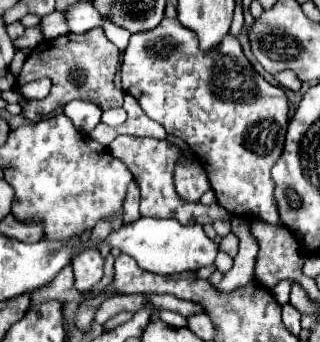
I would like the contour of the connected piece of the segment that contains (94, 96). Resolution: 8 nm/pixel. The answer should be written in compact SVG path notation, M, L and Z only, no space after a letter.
M94 27L86 33L68 33L60 35L56 39L42 41L36 49L30 51L30 55L24 61L24 67L18 75L18 85L26 85L30 81L50 77L52 89L48 97L34 103L34 113L22 113L22 117L30 121L38 121L48 117L58 105L66 105L72 99L84 99L94 101L102 109L110 107L122 107L124 91L114 87L114 71L118 67L118 53L120 49L110 43L100 27Z

